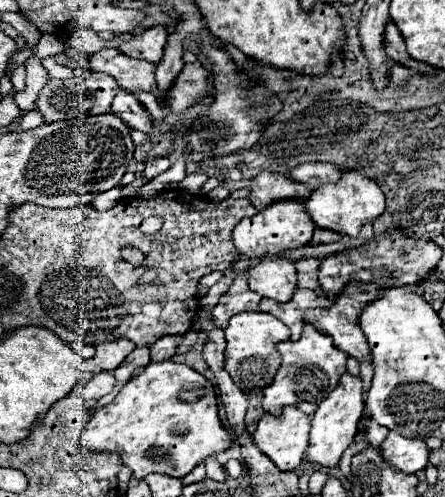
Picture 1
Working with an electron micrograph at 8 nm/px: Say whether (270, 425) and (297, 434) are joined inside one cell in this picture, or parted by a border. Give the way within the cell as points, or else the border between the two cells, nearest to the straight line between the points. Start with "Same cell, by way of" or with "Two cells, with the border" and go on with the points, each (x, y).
Same cell, by way of (286, 437)

